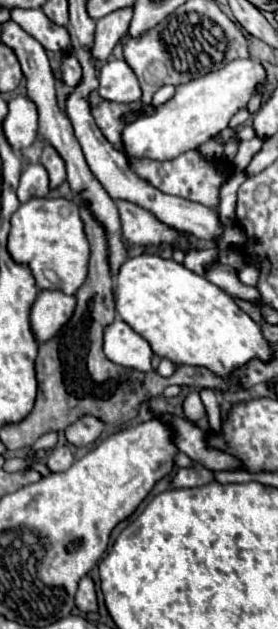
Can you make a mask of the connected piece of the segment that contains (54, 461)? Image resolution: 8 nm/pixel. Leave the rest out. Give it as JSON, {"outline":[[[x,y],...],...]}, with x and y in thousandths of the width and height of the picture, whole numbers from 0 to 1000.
{"outline":[[[205,709],[169,725],[169,744],[183,750],[234,750],[263,738],[263,722],[241,709]]]}

